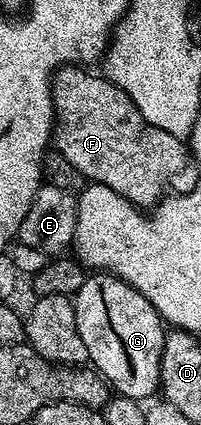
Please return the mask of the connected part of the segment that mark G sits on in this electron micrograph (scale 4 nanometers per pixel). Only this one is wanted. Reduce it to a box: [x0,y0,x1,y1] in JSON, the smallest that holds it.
[73,272,165,403]

